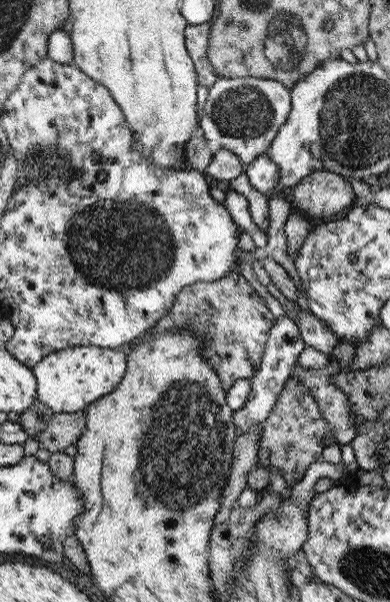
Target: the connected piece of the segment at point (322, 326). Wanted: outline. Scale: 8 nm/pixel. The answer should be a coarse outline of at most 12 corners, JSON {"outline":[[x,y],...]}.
{"outline":[[299,306],[295,321],[306,345],[329,356],[334,330]]}

